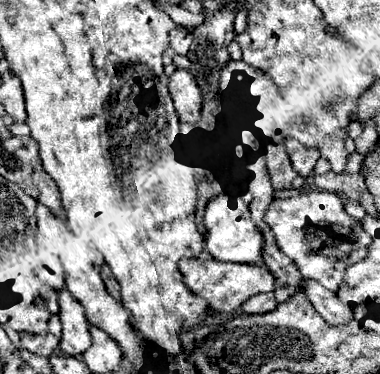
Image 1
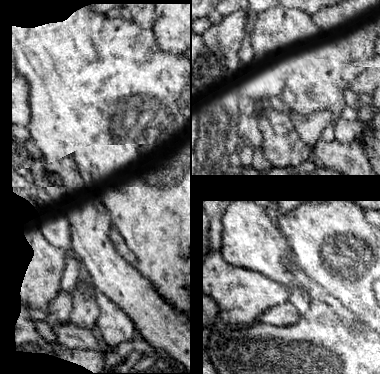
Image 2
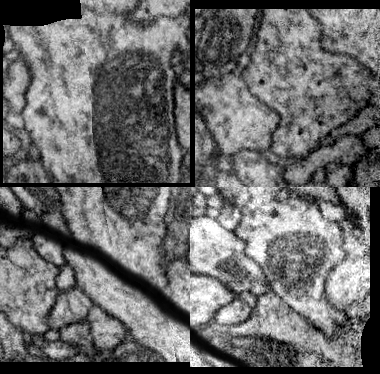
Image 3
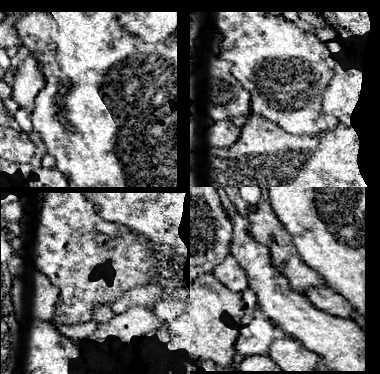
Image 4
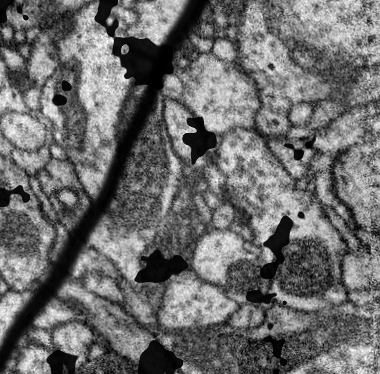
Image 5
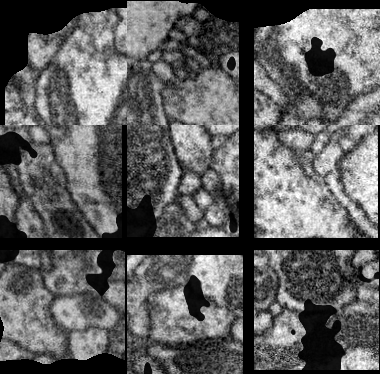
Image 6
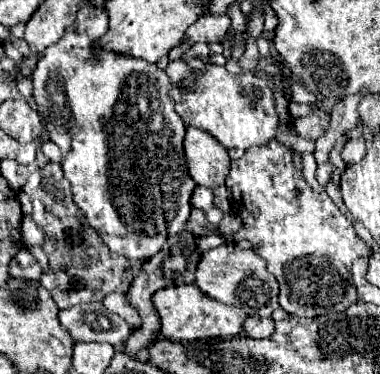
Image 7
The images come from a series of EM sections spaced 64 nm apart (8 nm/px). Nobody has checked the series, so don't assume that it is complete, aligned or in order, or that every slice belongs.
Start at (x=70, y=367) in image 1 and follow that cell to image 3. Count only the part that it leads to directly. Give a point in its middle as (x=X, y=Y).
(x=56, y=351)

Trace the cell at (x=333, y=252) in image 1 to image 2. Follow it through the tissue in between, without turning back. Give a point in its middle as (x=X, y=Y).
(x=355, y=254)

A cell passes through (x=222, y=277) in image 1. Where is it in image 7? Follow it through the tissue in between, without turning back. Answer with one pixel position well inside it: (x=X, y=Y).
(x=186, y=315)

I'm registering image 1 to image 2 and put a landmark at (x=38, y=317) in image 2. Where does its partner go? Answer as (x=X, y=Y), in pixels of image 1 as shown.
(x=26, y=353)

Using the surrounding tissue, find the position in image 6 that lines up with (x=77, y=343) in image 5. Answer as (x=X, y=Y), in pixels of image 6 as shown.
(x=90, y=342)

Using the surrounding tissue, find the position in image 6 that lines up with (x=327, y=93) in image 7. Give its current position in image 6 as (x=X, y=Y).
(x=327, y=102)

